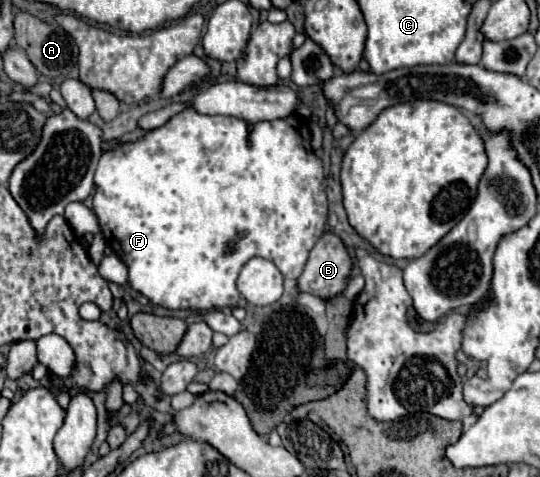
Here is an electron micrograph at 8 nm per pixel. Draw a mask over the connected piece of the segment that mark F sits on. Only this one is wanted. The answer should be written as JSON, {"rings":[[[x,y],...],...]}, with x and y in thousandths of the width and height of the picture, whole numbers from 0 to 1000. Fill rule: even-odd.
{"rings":[[[343,231],[320,243],[309,260],[269,277],[250,298],[228,298],[198,319],[191,319],[180,361],[176,361],[176,407],[172,407],[172,444],[183,461],[187,486],[198,516],[235,553],[239,587],[235,595],[276,625],[276,633],[313,646],[313,650],[350,650],[350,654],[391,654],[413,646],[435,646],[443,633],[443,608],[435,600],[443,566],[469,537],[502,545],[531,587],[550,587],[561,570],[580,512],[598,495],[606,470],[606,407],[602,407],[602,369],[598,335],[583,327],[576,310],[576,273],[572,252],[539,239],[513,252],[483,252],[465,273],[457,273],[454,252],[431,243],[376,243],[361,231]]]}

